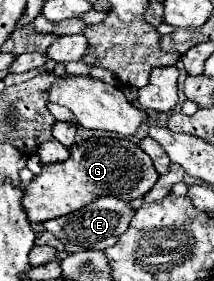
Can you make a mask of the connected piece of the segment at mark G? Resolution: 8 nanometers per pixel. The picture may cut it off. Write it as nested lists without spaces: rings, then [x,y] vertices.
[[[92,137],[82,143],[76,143],[70,149],[70,159],[64,163],[44,165],[42,173],[32,179],[26,187],[22,205],[28,213],[30,223],[44,223],[74,211],[84,209],[96,197],[112,195],[124,201],[144,197],[158,181],[158,171],[152,165],[152,159],[128,139],[112,137]]]

